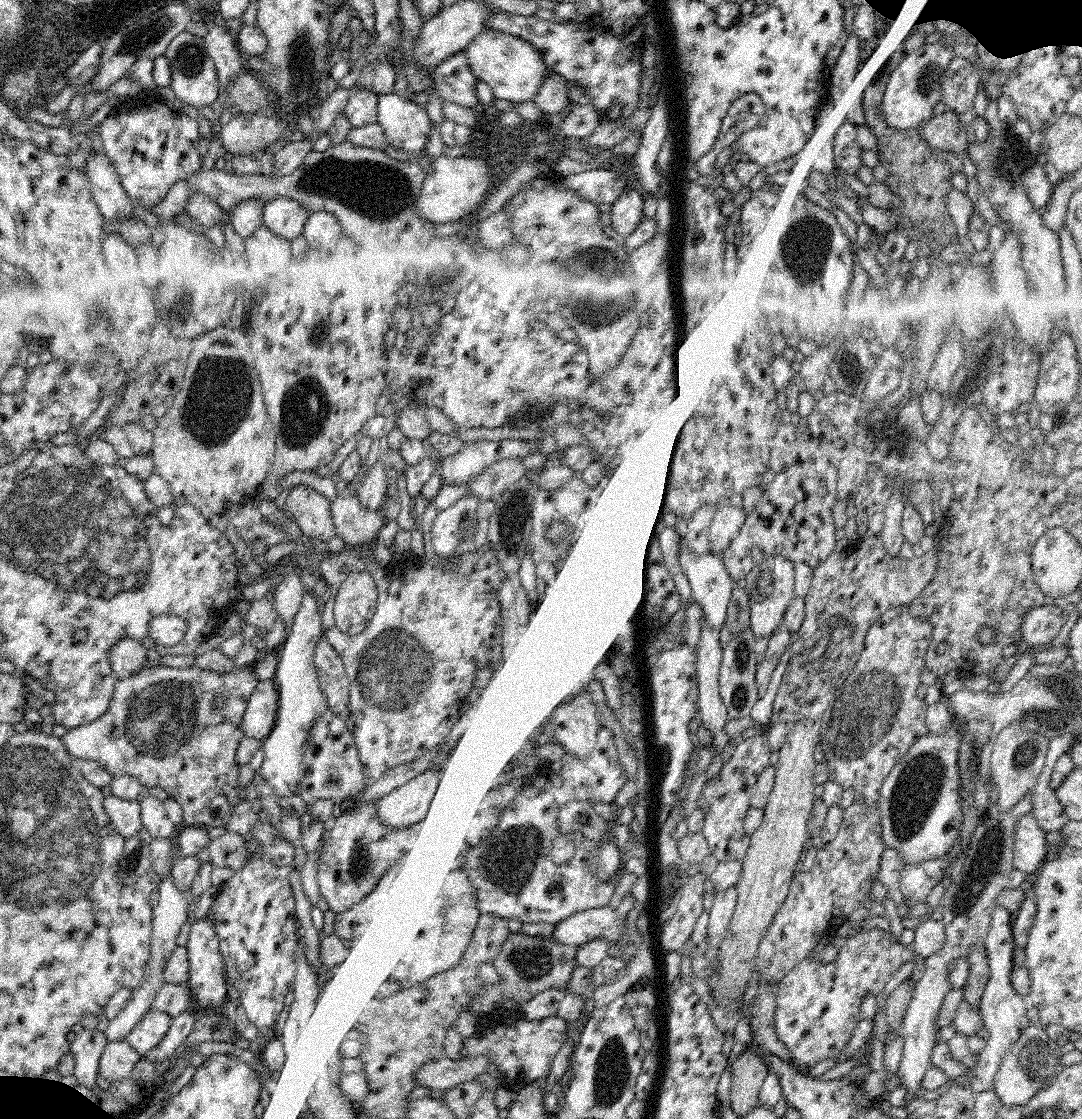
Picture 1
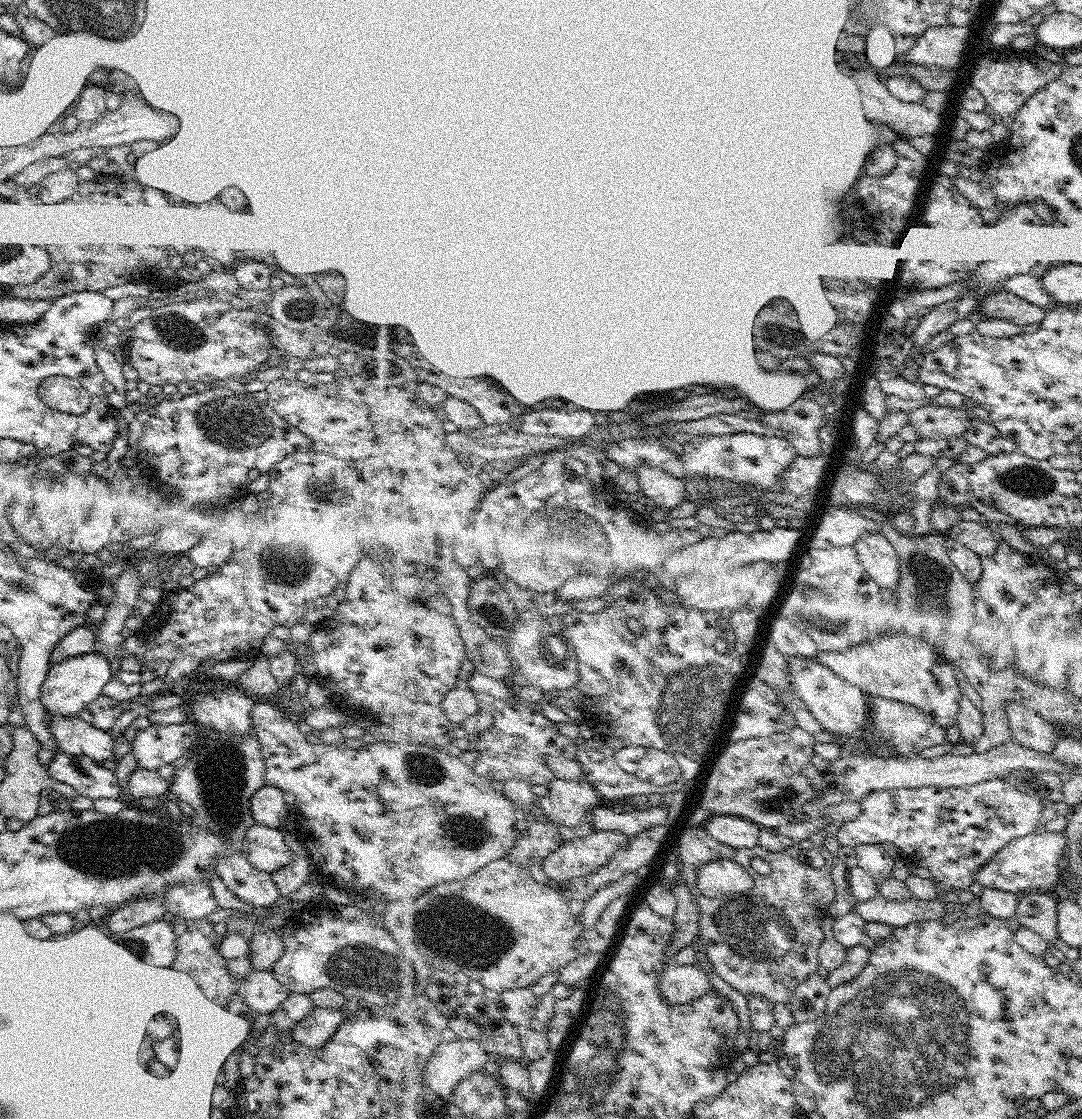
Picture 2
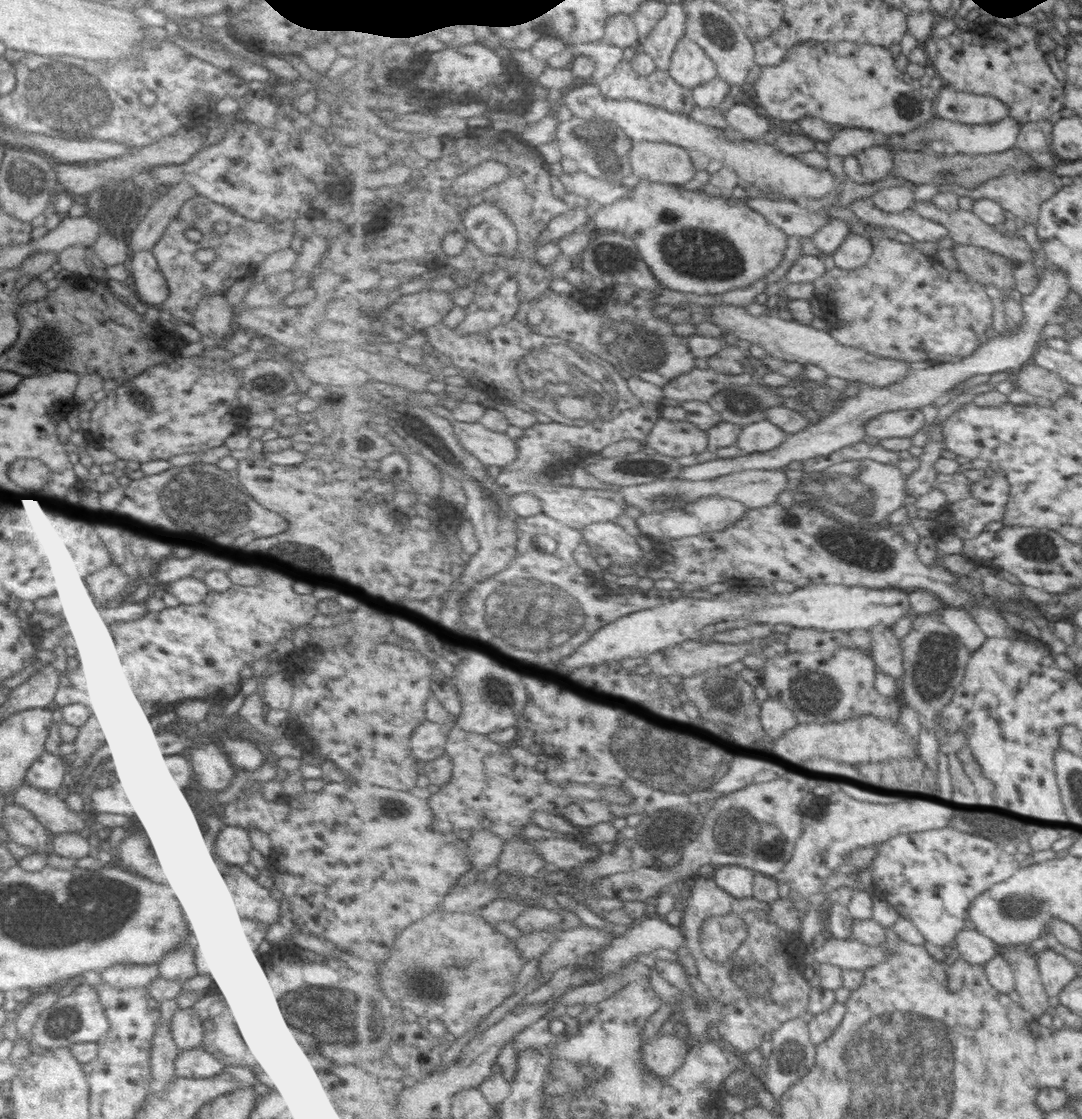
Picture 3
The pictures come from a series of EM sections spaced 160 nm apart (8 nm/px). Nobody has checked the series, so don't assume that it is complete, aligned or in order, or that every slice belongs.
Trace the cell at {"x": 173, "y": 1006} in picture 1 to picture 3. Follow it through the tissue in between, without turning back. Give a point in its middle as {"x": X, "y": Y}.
{"x": 1032, "y": 995}

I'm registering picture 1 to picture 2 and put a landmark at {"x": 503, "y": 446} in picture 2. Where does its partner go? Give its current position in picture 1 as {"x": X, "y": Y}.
{"x": 698, "y": 557}

